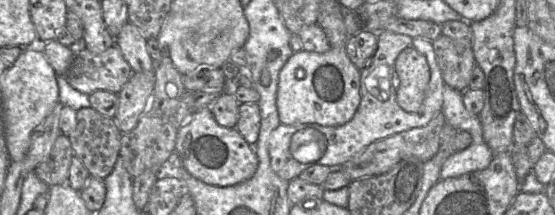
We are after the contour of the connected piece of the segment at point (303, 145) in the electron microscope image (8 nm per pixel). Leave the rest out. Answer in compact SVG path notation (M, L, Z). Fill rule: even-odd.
M383 30L377 33L377 39L377 49L371 62L361 70L360 105L350 121L338 127L280 124L271 133L269 138L271 168L281 179L291 181L312 166L340 168L376 141L423 127L422 107L419 112L409 113L402 110L396 101L395 60L405 48L412 45L412 38Z

